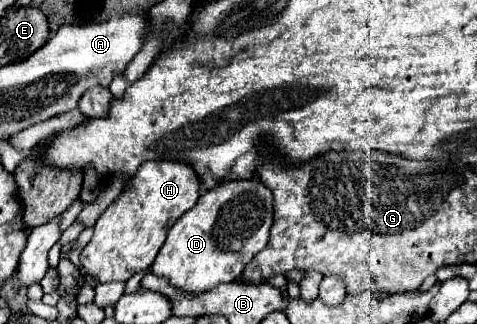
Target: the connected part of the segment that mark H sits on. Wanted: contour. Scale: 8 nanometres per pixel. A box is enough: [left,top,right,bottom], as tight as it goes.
[81,162,201,284]

